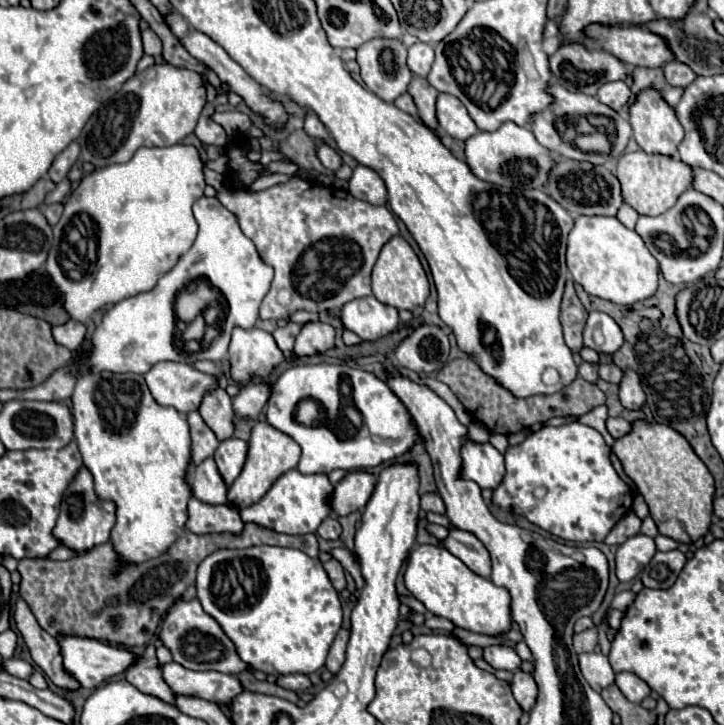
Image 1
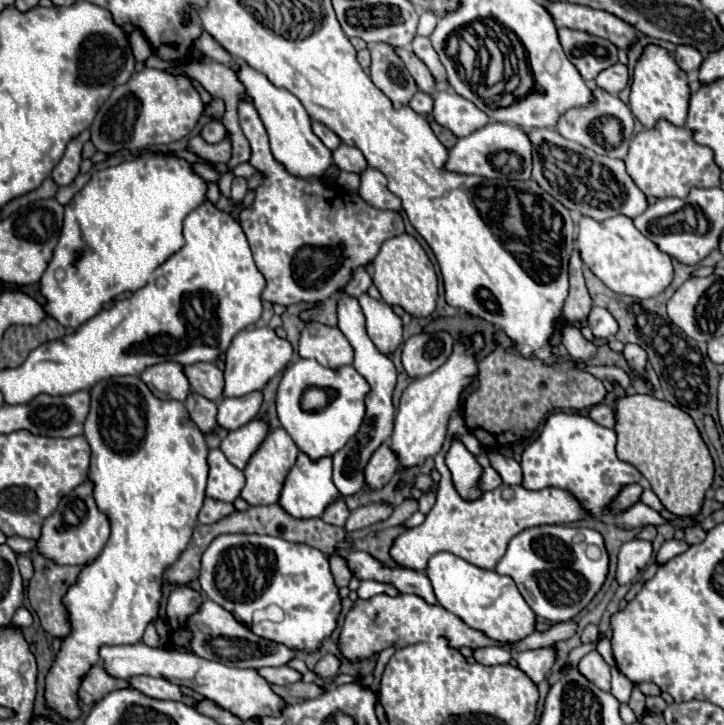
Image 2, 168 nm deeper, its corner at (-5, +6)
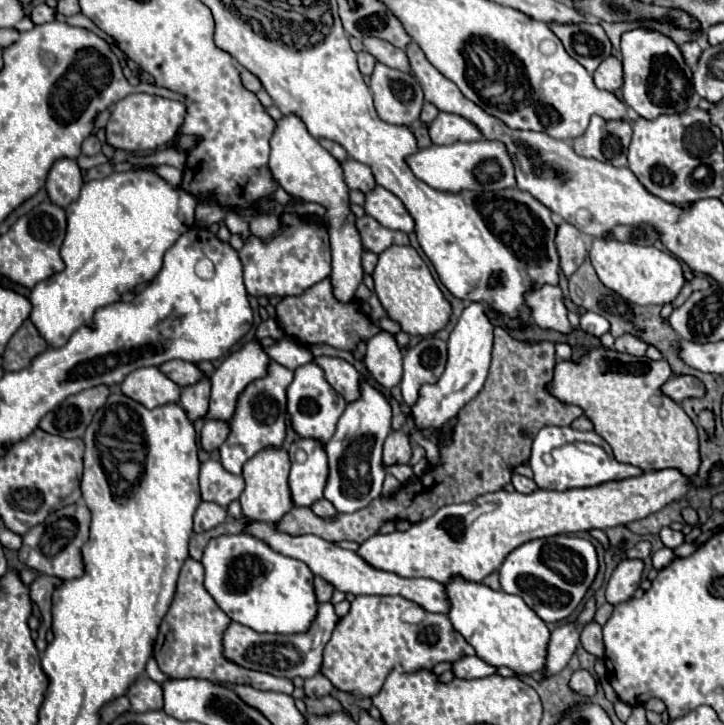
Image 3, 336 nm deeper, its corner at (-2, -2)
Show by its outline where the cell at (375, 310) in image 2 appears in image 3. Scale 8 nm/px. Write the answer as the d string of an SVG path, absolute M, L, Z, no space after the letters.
M381 331L367 341L367 353L363 359L371 377L387 389L399 385L403 367L401 367L401 349L397 347L393 335Z

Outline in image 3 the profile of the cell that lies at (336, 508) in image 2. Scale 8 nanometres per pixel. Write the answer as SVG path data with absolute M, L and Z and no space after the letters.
M327 499L315 501L315 503L311 505L311 511L313 511L315 515L319 515L319 517L333 517L333 515L337 515L337 509L335 509Z

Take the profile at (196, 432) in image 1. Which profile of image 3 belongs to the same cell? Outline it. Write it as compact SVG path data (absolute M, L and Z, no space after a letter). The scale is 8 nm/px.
M205 375L201 381L183 387L181 407L185 409L191 421L195 421L197 417L205 417L205 411L209 405L209 385L211 385L209 375Z

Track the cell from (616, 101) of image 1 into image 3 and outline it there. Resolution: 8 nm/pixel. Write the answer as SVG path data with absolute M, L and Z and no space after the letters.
M609 55L607 59L601 61L601 65L597 67L597 71L593 73L593 81L599 89L605 91L617 91L623 83L623 69L621 69L621 61L613 55Z

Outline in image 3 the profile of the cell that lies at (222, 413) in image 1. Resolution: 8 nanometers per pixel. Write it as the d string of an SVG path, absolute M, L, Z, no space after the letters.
M173 359L173 361L167 361L167 363L161 363L159 365L159 371L163 375L167 375L173 383L177 383L179 387L185 387L185 385L193 385L197 383L197 379L201 379L203 371L199 371L193 363L185 363L181 359Z

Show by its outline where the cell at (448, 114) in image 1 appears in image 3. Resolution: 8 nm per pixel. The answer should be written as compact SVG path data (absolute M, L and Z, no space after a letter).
M439 113L429 125L429 137L433 145L449 145L457 141L481 141L483 135L467 119L453 113Z

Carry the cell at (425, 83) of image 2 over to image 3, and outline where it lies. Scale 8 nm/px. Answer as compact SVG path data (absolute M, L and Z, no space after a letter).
M365 37L363 45L365 45L365 51L369 51L379 63L383 63L387 67L397 67L401 71L409 71L409 59L407 59L405 51L393 47L391 43L387 43L379 37Z

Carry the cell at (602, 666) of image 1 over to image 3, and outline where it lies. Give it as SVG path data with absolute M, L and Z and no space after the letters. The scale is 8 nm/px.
M579 669L579 671L573 673L573 677L571 677L571 681L569 681L569 687L571 687L577 695L583 695L583 697L593 697L595 691L597 691L595 679L593 679L587 671L583 671L583 669Z

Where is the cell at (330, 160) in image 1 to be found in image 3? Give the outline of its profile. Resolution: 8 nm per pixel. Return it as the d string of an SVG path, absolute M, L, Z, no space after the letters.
M347 159L343 165L343 173L345 173L345 183L349 185L349 189L357 189L361 193L369 193L377 183L375 177L371 173L371 167L355 161L355 159Z

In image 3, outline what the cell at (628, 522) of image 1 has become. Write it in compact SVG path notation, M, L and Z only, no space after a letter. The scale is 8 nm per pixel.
M663 527L659 535L661 535L663 545L665 545L665 547L671 547L671 549L679 547L679 545L685 541L685 539L683 539L683 533L681 533L681 531L673 531L671 527Z

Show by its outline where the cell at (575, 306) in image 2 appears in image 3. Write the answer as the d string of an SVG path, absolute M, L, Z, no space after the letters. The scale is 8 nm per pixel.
M557 223L557 235L555 235L557 253L561 259L561 267L565 275L569 277L585 259L585 243L581 239L581 233L571 223Z

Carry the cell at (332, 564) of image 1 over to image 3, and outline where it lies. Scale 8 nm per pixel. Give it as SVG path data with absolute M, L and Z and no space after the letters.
M315 577L315 597L317 597L317 601L319 603L327 603L329 599L331 599L331 595L333 595L333 587L329 587L329 583L325 583L325 579L321 579L321 577Z

